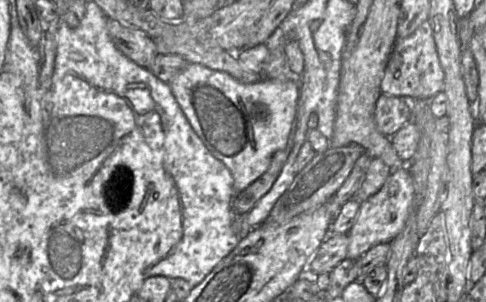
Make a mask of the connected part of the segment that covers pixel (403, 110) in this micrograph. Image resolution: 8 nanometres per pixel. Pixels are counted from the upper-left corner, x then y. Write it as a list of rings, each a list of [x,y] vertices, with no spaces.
[[[382,93],[376,103],[375,123],[378,130],[391,137],[406,123],[412,121],[412,112],[402,97]]]

